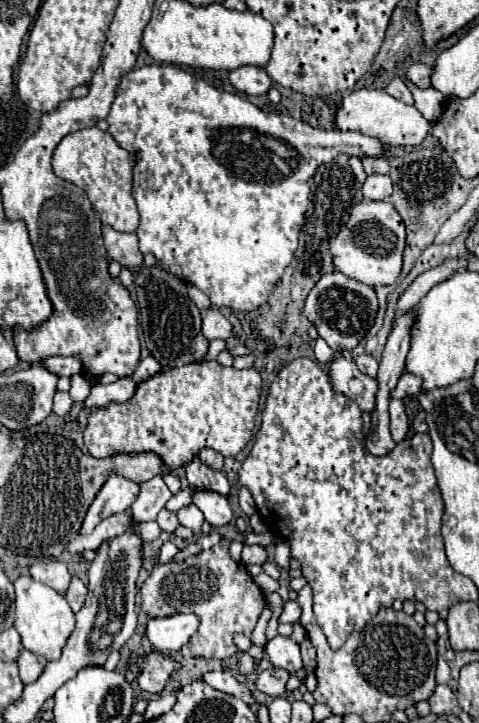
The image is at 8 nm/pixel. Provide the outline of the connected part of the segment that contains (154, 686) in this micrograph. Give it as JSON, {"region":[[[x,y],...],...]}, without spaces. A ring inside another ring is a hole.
{"region":[[[151,651],[145,655],[131,653],[129,655],[129,671],[137,673],[139,689],[145,693],[161,693],[175,671],[181,669],[179,661],[163,655],[161,651]]]}

